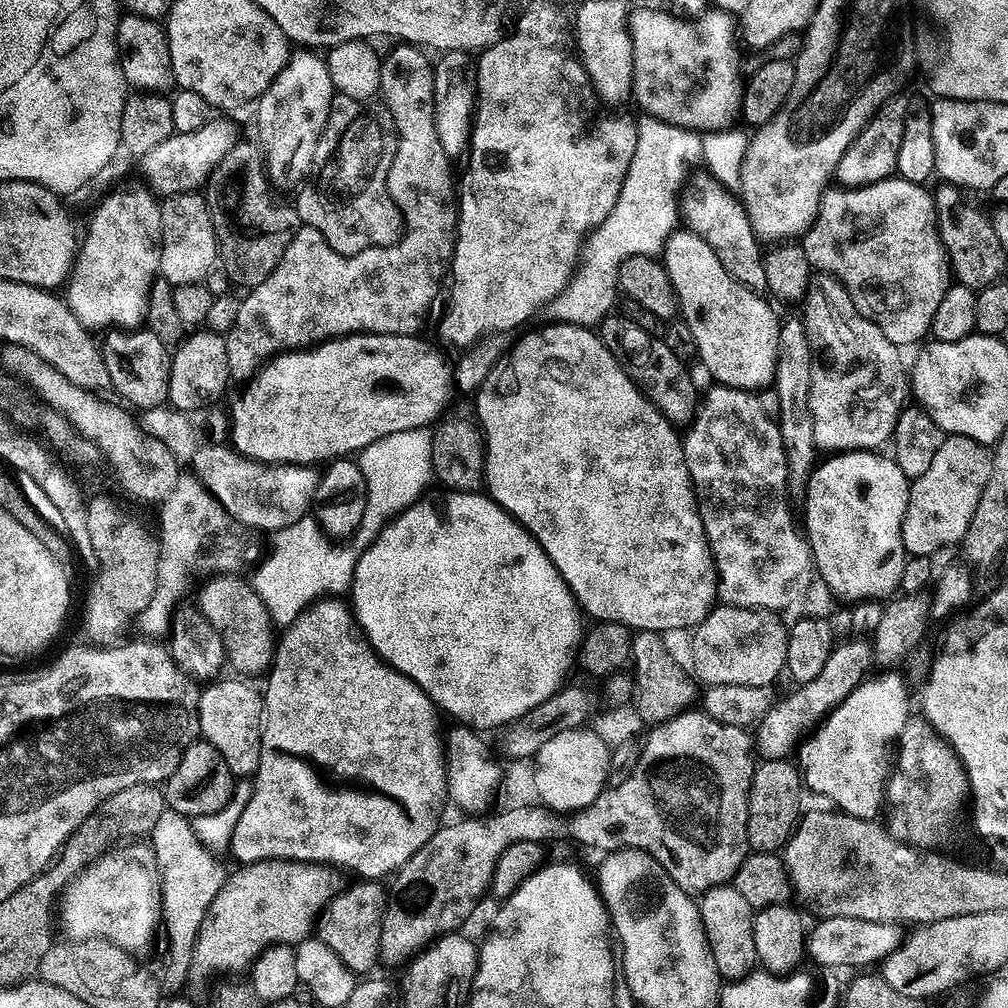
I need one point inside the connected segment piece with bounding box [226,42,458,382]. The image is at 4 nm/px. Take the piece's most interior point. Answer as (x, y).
(314, 294)

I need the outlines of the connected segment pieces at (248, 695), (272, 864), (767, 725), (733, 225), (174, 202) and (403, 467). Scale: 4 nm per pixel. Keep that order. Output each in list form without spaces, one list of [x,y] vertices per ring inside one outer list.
[[[240,678],[219,679],[207,685],[200,693],[199,724],[203,739],[212,744],[235,777],[250,778],[256,773],[261,760],[264,701],[261,691]]]
[[[263,860],[257,864],[246,864],[235,869],[237,872],[225,879],[222,890],[214,898],[214,902],[208,908],[206,918],[202,922],[202,926],[198,930],[198,938],[196,945],[192,947],[192,972],[195,975],[204,976],[211,968],[221,968],[224,972],[244,972],[247,973],[251,969],[255,960],[267,950],[271,944],[286,944],[295,946],[303,943],[313,935],[314,925],[317,923],[318,917],[332,899],[342,891],[342,883],[340,884],[341,873],[335,867],[326,864],[307,864],[305,860]]]
[[[852,638],[841,639],[833,647],[830,658],[826,658],[826,666],[822,666],[822,674],[818,674],[818,678],[793,687],[793,692],[785,700],[777,699],[772,708],[755,725],[754,748],[759,755],[761,752],[764,760],[785,759],[789,755],[788,751],[792,747],[793,751],[797,747],[798,741],[805,735],[804,730],[817,725],[832,708],[856,688],[861,680],[865,679],[869,673],[867,672],[868,667],[873,667],[874,664],[872,645],[867,639],[850,639]]]
[[[712,175],[694,176],[685,183],[678,196],[678,216],[683,227],[700,236],[716,251],[718,262],[722,262],[730,278],[752,292],[763,293],[766,289],[766,270],[762,246],[750,226],[750,218],[743,204]]]
[[[199,191],[167,197],[160,205],[160,271],[159,275],[174,286],[198,284],[213,271],[218,260],[216,235],[210,222],[207,199]]]
[[[415,428],[402,430],[398,434],[386,434],[386,438],[370,442],[370,446],[358,453],[358,463],[366,478],[368,505],[360,528],[350,542],[328,542],[332,544],[324,548],[325,533],[315,515],[309,514],[278,530],[271,537],[272,545],[269,548],[267,545],[262,559],[255,565],[250,583],[258,598],[262,598],[273,625],[293,624],[311,604],[325,598],[339,597],[351,589],[352,569],[359,562],[360,553],[376,541],[376,535],[393,516],[399,516],[405,508],[421,499],[428,479],[433,479],[432,432],[428,428]]]

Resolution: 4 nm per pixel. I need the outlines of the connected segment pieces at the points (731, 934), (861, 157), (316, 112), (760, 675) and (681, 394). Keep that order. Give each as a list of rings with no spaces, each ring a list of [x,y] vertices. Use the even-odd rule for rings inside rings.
[[[731,883],[719,884],[717,888],[699,897],[701,926],[704,927],[705,940],[709,944],[717,974],[725,981],[741,980],[757,967],[756,947],[752,917],[754,909],[738,894]]]
[[[897,94],[887,100],[857,134],[846,154],[842,154],[842,162],[838,162],[836,167],[835,183],[845,188],[865,188],[867,184],[889,179],[896,172],[898,146],[902,146],[902,134],[906,130],[909,111],[910,103],[904,94]]]
[[[312,50],[293,51],[278,78],[274,78],[255,105],[256,128],[260,131],[258,140],[262,145],[266,171],[269,181],[277,189],[295,189],[312,171],[314,150],[333,107],[334,89],[325,57]]]
[[[729,604],[713,607],[703,622],[691,629],[691,671],[701,681],[704,679],[705,685],[775,685],[775,680],[784,672],[788,641],[788,628],[780,619],[777,613],[764,608],[735,608]]]
[[[609,314],[600,321],[598,335],[610,350],[610,354],[624,368],[624,373],[644,393],[644,397],[658,409],[673,426],[684,426],[696,413],[698,389],[688,378],[688,368],[664,344],[659,335],[649,329],[639,328],[627,318]],[[620,319],[620,320],[619,320]],[[656,335],[656,336],[652,336]],[[681,424],[681,425],[680,425]]]

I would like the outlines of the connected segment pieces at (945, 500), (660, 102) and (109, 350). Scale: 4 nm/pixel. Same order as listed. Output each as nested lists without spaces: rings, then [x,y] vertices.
[[[945,435],[942,446],[934,453],[926,474],[911,481],[908,490],[908,505],[900,534],[904,539],[904,550],[908,556],[927,556],[931,558],[934,550],[942,550],[959,545],[970,526],[970,518],[974,518],[974,510],[978,510],[978,498],[982,498],[982,490],[990,478],[992,469],[992,453],[987,447],[974,442],[965,436]]]
[[[713,7],[712,12],[701,11],[695,18],[679,20],[668,12],[655,12],[652,8],[640,8],[631,13],[628,18],[628,34],[632,43],[632,57],[634,58],[634,82],[632,83],[632,95],[635,103],[640,103],[641,113],[654,117],[656,120],[664,120],[676,128],[686,128],[696,134],[712,131],[728,130],[733,127],[735,120],[741,119],[740,98],[742,95],[742,76],[740,80],[740,56],[736,53],[736,40],[738,44],[738,20],[733,13],[724,12]]]
[[[120,330],[115,334],[117,336],[103,341],[102,351],[105,373],[111,387],[116,387],[117,394],[121,396],[119,399],[136,410],[165,407],[172,352],[159,340],[158,334],[147,330]]]

